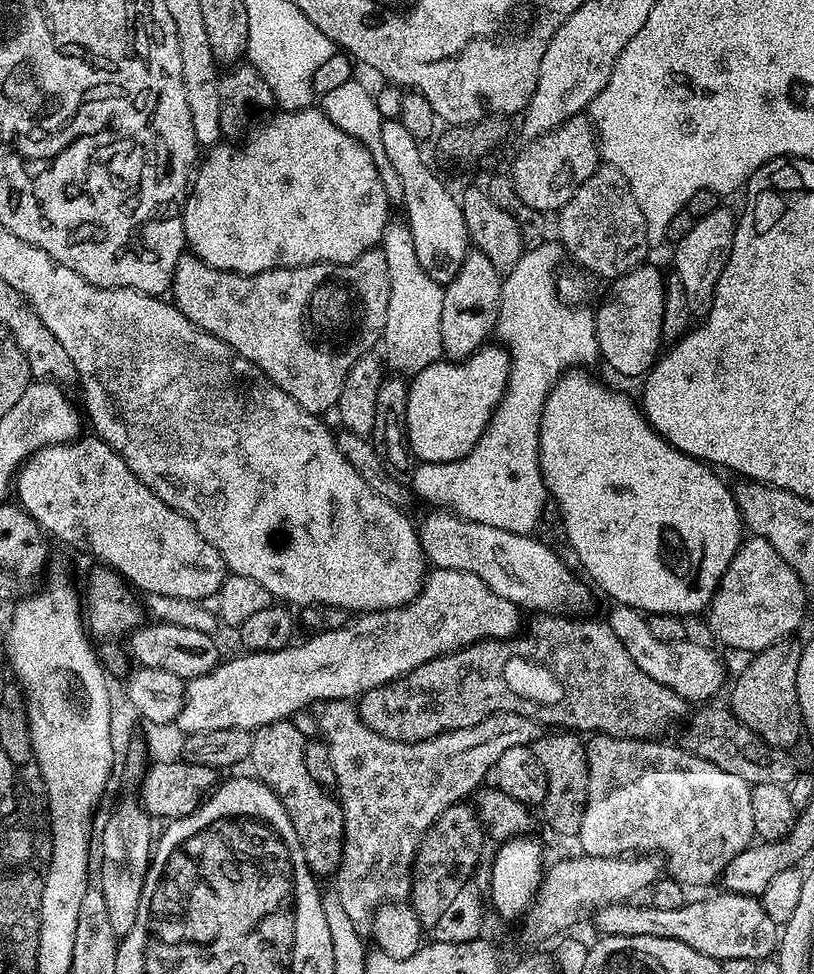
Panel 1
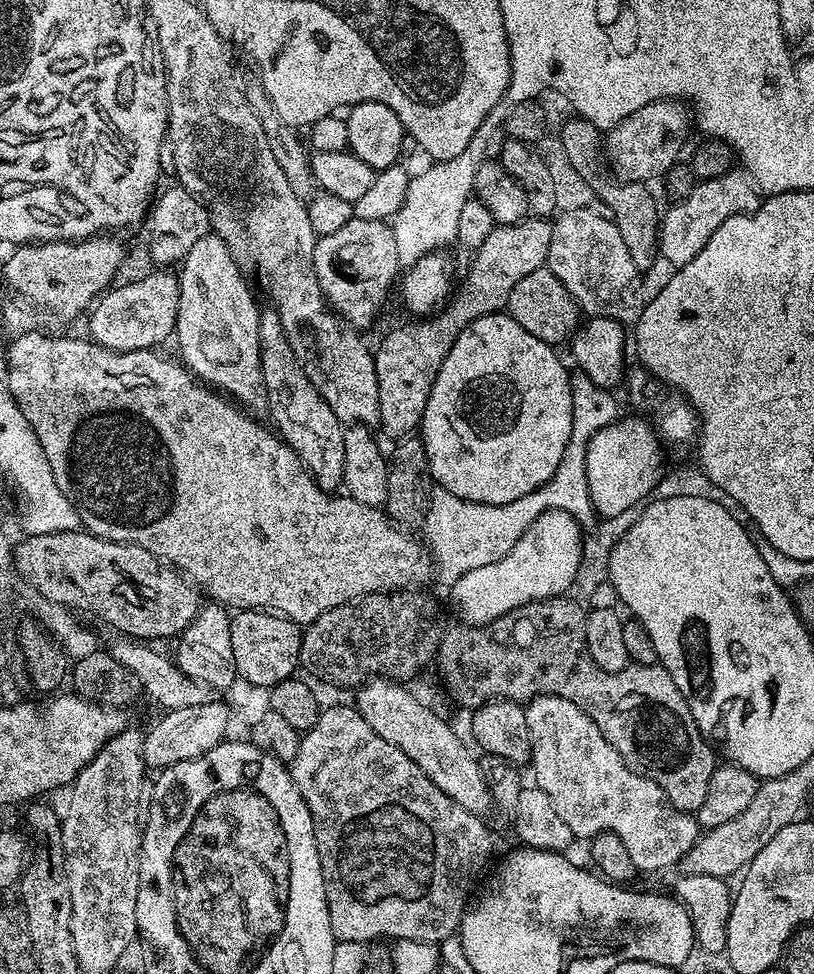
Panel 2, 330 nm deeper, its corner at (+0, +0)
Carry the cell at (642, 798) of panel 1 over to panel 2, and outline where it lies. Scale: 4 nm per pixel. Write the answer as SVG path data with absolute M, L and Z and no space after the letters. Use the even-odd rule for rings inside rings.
M536 696L527 701L524 713L526 726L530 726L530 742L532 743L532 759L530 769L536 775L535 787L541 788L554 802L554 810L558 810L562 822L570 826L573 837L591 841L593 837L604 832L613 832L621 838L626 846L634 866L641 873L660 872L671 864L679 865L686 853L696 845L702 835L700 823L695 815L672 807L668 795L650 778L640 776L606 742L602 730L574 702L561 696Z

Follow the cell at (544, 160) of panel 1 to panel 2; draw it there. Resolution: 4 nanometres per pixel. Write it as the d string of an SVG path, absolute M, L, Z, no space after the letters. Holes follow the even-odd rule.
M651 100L646 106L634 110L622 122L606 132L606 156L615 171L625 180L652 182L655 176L663 177L676 161L688 140L690 108L687 103L675 100Z

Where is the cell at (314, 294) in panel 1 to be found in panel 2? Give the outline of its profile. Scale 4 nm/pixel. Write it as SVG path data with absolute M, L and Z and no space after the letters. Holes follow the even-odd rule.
M353 218L340 230L319 237L314 246L314 270L324 297L332 311L356 330L365 330L375 322L380 307L388 300L388 291L391 288L393 291L397 283L401 268L394 230L391 223L383 220Z

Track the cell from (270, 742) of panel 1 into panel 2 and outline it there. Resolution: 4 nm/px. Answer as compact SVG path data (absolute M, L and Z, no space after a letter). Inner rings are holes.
M328 714L321 715L321 718L310 731L303 733L300 738L300 745L298 746L298 754L294 754L294 758L290 762L290 771L292 773L292 780L298 786L298 790L302 794L302 798L306 802L306 806L312 815L314 822L314 838L318 846L318 854L320 855L320 865L322 866L322 874L324 875L324 889L326 890L326 902L330 910L330 930L335 934L337 941L340 942L354 942L360 945L367 945L367 940L378 940L382 936L390 936L391 941L397 942L399 940L417 940L418 942L427 946L436 946L441 941L447 939L448 936L457 935L460 927L460 919L464 916L466 909L469 907L470 899L468 900L468 891L472 888L472 880L476 880L480 876L480 871L488 864L488 859L492 856L492 832L484 825L485 821L479 816L472 816L470 810L462 810L462 806L458 806L458 802L454 802L454 798L450 798L446 794L442 794L442 790L438 790L438 786L434 786L430 782L430 778L426 778L426 774L422 774L422 770L418 770L418 766L414 762L410 762L410 758L406 758L406 754L402 754L402 750L398 750L398 746L394 746L390 742L386 742L386 738L382 738L373 728L368 725L366 718L362 718L358 714L351 714L352 716L328 716Z

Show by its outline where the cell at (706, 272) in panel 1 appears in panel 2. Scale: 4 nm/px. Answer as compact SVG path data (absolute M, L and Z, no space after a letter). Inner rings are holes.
M731 170L709 180L701 180L684 200L677 200L671 205L669 212L663 213L658 233L658 252L672 263L679 266L690 262L710 242L710 234L726 222L726 218L737 216L739 212L753 212L762 203L761 193L750 179L747 171Z

